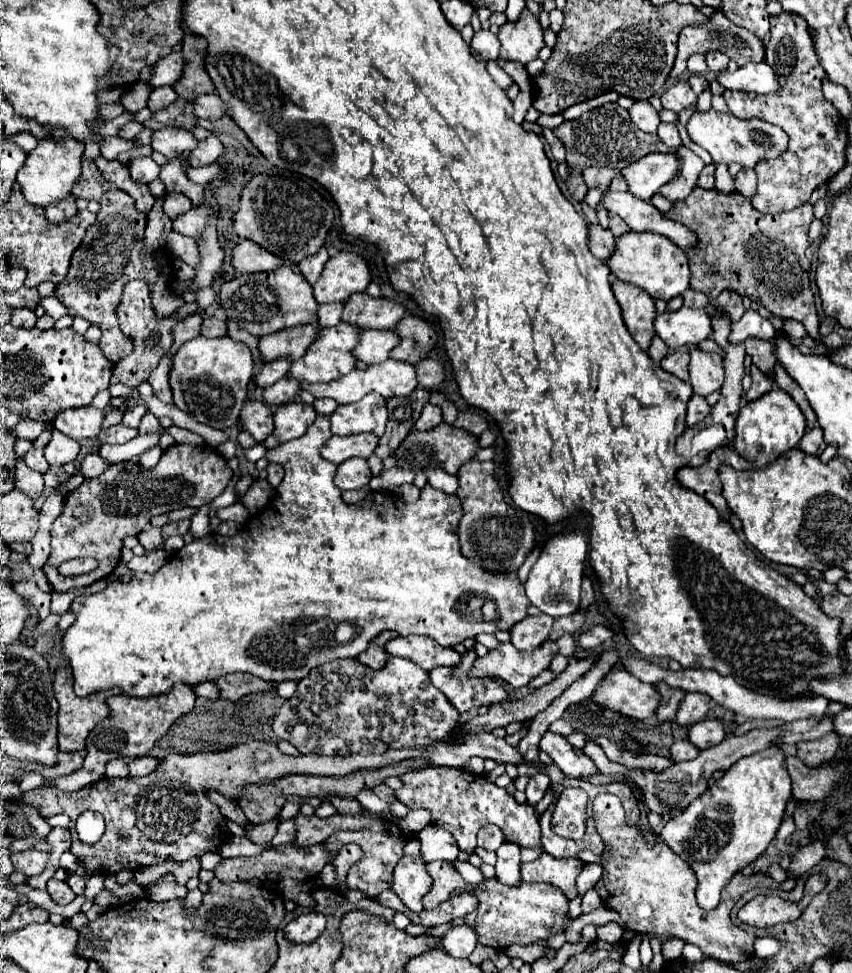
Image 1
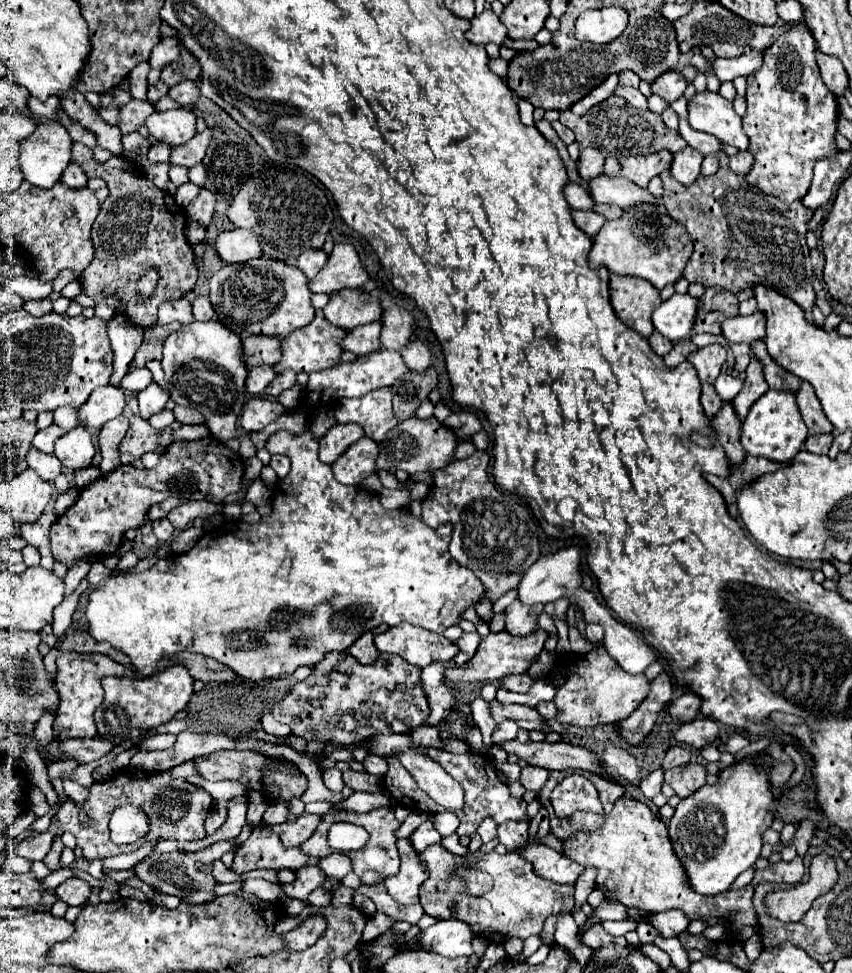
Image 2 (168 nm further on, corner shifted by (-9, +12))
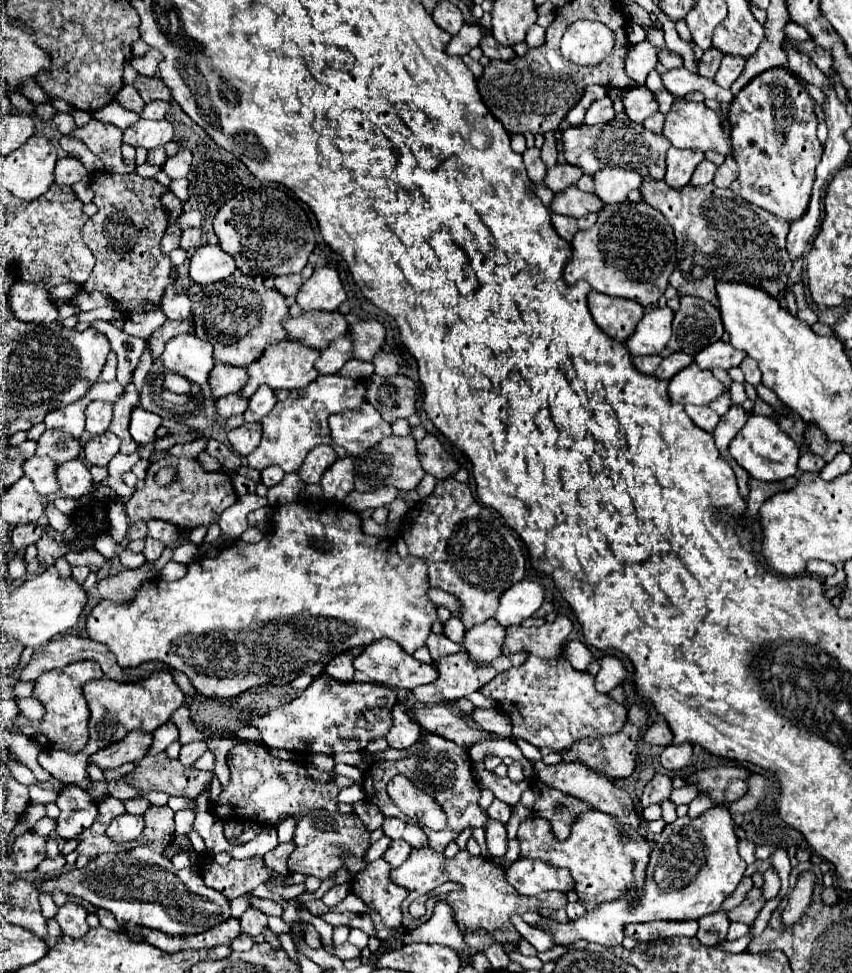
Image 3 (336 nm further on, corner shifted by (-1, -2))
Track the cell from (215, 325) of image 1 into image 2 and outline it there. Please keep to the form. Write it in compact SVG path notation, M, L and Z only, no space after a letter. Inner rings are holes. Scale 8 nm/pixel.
M195 296L193 302L191 302L191 308L193 308L193 316L195 320L215 320L217 314L213 312L213 306L209 302L207 296Z

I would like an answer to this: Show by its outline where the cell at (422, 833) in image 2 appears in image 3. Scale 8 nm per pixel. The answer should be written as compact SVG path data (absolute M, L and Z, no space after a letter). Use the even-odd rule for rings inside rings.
M393 840L391 846L389 846L389 850L383 854L383 858L395 868L395 866L401 866L411 852L413 852L413 846L409 842L405 842L405 840Z

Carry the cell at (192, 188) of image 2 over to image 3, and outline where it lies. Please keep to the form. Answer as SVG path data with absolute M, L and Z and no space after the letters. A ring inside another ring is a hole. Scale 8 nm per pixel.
M183 178L183 180L175 180L175 182L171 182L169 190L171 190L183 204L187 204L189 194L187 194L187 180L185 180L185 178Z

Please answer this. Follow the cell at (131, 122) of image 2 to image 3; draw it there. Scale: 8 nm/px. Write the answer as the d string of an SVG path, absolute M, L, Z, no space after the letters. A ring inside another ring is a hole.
M91 120L89 124L71 132L71 136L81 138L91 148L93 154L101 156L107 172L127 174L127 172L135 170L133 166L127 166L123 162L123 156L121 156L123 130L119 130L117 126L107 124L107 122L99 122L99 120Z

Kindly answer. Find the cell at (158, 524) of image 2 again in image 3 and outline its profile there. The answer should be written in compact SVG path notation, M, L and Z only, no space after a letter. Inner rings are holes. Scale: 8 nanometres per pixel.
M147 536L145 538L145 550L143 550L143 554L145 554L145 558L149 560L149 562L153 562L153 560L157 560L159 556L161 556L161 552L165 550L165 546L161 544L161 542L157 542L155 538L151 538L151 536Z

